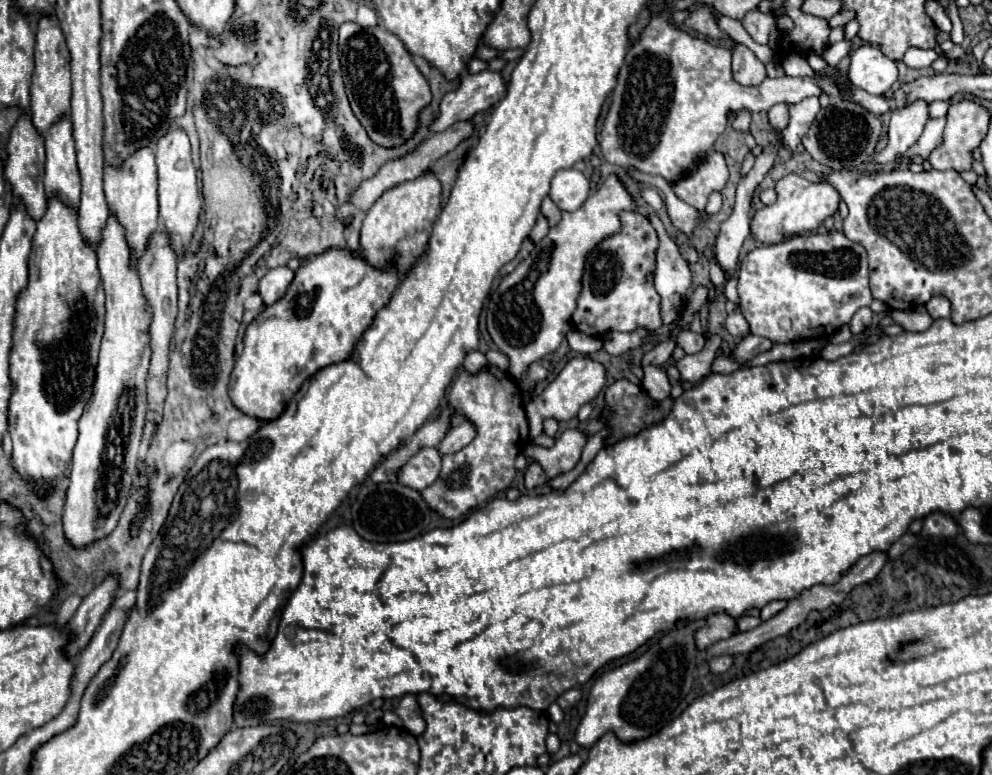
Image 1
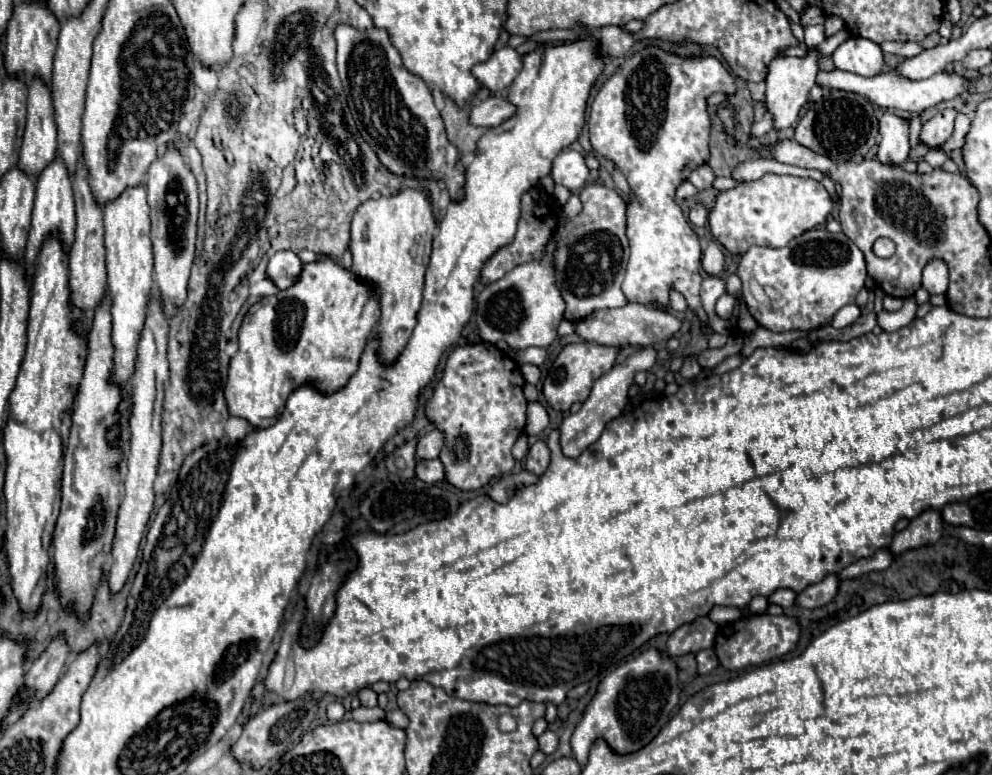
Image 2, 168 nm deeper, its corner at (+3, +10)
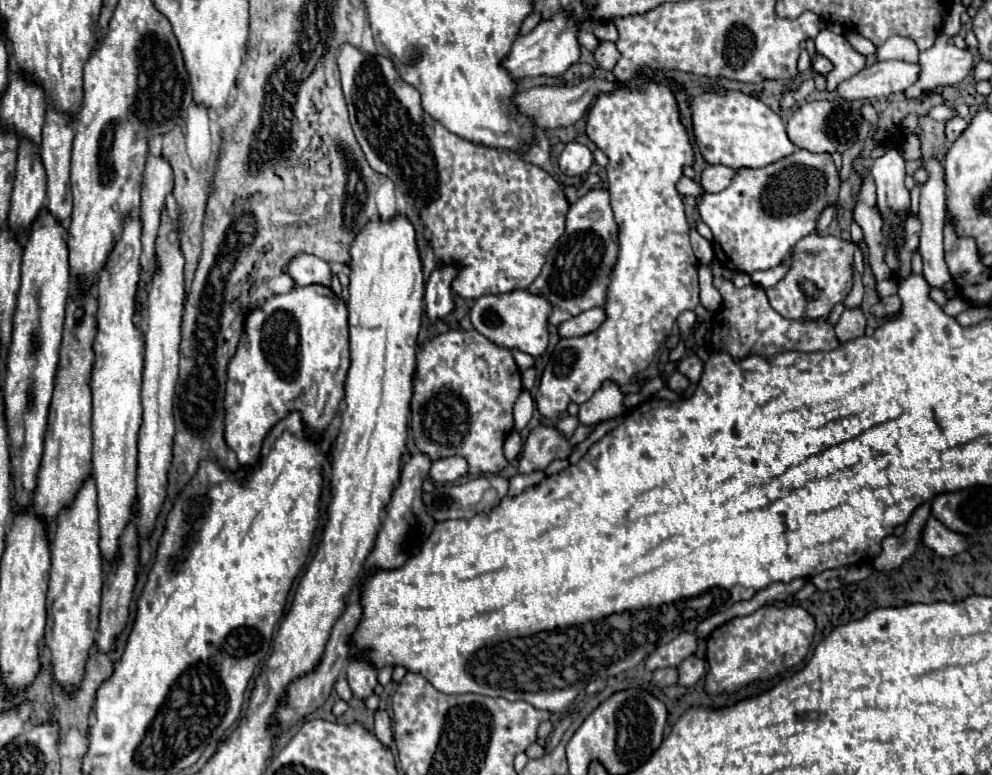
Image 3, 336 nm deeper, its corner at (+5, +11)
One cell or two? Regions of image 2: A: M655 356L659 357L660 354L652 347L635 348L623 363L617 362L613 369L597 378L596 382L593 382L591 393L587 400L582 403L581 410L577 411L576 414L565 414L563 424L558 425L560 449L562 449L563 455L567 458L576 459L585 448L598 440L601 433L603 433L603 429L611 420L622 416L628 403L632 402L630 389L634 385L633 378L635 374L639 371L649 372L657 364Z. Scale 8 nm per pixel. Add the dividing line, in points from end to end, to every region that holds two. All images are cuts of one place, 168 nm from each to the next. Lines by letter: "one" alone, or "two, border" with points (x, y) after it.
A: one

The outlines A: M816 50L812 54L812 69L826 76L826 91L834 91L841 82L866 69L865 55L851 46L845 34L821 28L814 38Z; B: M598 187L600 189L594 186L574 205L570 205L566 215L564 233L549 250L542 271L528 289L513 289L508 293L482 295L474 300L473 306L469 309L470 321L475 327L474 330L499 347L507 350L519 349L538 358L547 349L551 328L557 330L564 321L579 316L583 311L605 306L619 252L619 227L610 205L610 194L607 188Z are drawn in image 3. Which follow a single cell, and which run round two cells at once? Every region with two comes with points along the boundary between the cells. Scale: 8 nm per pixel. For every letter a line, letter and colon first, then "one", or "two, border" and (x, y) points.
A: two, border (815, 50), (822, 54), (832, 65), (826, 76)
B: two, border (528, 289), (530, 292), (542, 295), (552, 306), (548, 317), (551, 327)

